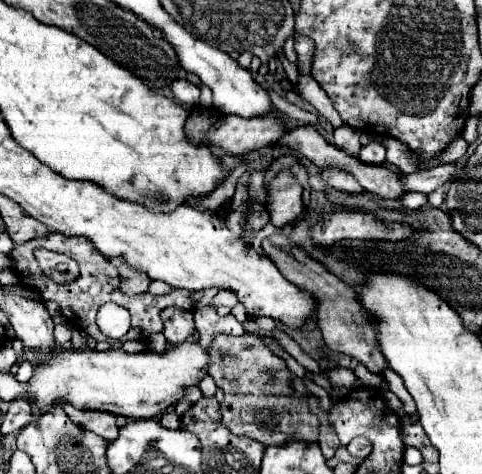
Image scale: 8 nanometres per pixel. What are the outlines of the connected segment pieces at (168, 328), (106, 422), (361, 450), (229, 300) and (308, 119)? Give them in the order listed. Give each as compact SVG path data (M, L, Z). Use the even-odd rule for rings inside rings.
M179 310L179 312L171 312L169 320L165 320L165 328L163 334L167 338L169 344L181 344L183 340L187 340L193 334L193 312L187 310Z
M63 404L61 408L83 430L89 430L89 432L93 432L109 442L113 442L119 436L117 420L109 412L87 412L87 410L79 410L71 404Z
M355 438L351 440L351 444L347 446L347 450L355 456L355 458L367 458L371 454L371 442L367 438Z
M219 290L217 296L211 300L211 306L229 306L229 308L233 308L237 302L239 300L237 300L235 294L231 294L227 290Z
M267 88L267 92L271 94L271 102L275 110L280 111L289 118L297 119L309 124L316 123L316 115L289 103L285 98L275 94L271 88Z

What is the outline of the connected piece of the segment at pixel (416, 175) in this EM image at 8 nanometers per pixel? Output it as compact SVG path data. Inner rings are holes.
M439 164L435 168L427 168L427 170L417 170L413 174L403 176L403 184L407 184L407 190L415 190L415 192L423 192L423 194L431 194L435 188L443 186L445 182L453 180L457 170L457 164Z

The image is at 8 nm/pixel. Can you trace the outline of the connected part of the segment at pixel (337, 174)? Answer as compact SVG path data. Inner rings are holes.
M325 168L325 170L321 170L321 178L333 188L339 188L339 190L345 190L345 192L357 192L357 194L363 192L361 184L347 170Z

